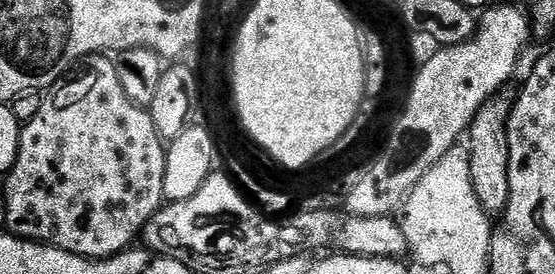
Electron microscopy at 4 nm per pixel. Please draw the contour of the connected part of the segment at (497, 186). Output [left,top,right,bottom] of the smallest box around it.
[467,93,513,217]

